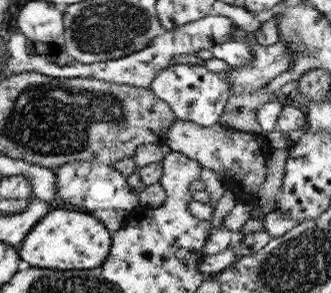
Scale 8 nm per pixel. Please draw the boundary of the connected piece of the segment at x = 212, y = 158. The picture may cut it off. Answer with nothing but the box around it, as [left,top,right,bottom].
[165,119,266,202]

